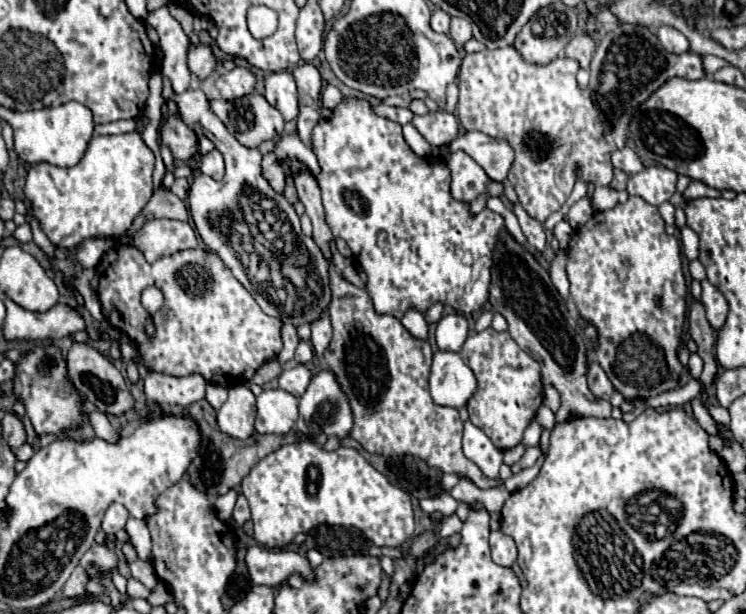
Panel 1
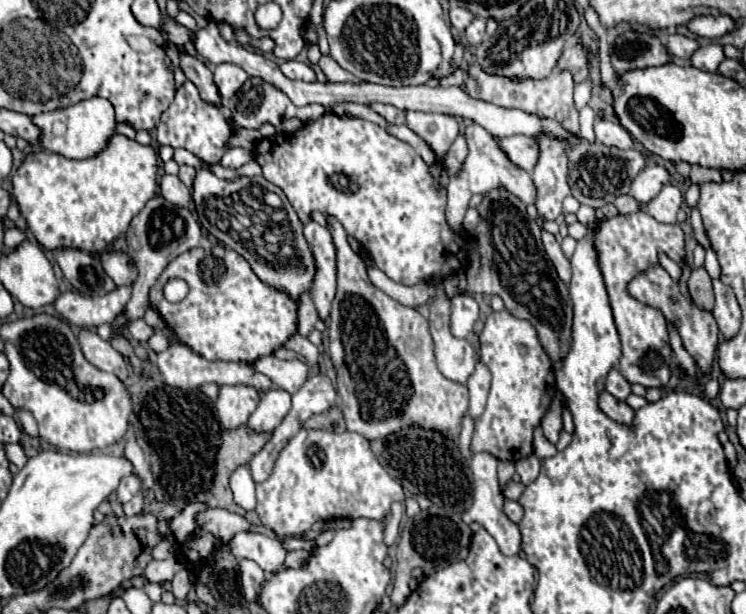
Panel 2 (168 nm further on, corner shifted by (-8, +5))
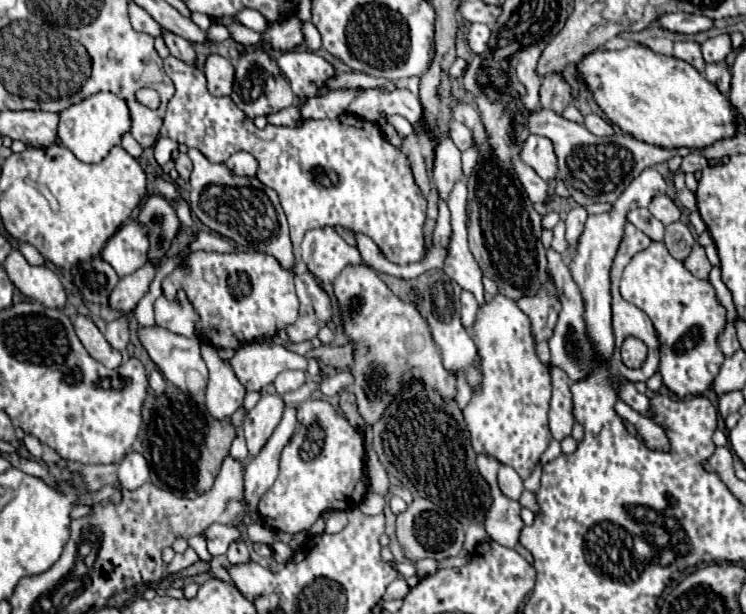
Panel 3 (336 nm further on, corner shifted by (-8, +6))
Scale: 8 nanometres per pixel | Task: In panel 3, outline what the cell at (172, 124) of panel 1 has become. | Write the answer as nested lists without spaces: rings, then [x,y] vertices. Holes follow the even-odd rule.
[[[167,56],[163,60],[163,68],[167,76],[175,84],[175,94],[169,100],[167,114],[161,126],[161,136],[171,138],[179,144],[187,144],[189,148],[197,148],[211,162],[225,162],[233,152],[245,150],[253,154],[259,162],[259,180],[273,188],[279,194],[279,202],[285,210],[289,222],[289,234],[295,252],[299,254],[301,240],[307,230],[321,226],[345,226],[353,232],[361,232],[381,248],[387,260],[395,264],[411,264],[421,262],[425,254],[423,246],[423,224],[425,224],[425,200],[415,186],[413,172],[409,160],[399,148],[393,148],[375,122],[359,120],[359,116],[351,116],[349,112],[341,114],[335,120],[303,120],[299,126],[273,126],[267,124],[263,130],[255,128],[253,120],[241,112],[229,96],[217,98],[211,96],[205,86],[205,74],[201,68],[191,66],[175,56]]]

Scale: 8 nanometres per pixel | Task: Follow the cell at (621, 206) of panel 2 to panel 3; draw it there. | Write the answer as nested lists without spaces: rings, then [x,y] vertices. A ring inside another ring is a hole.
[[[656,196],[649,204],[651,214],[663,224],[673,224],[681,218],[681,210],[669,196]]]

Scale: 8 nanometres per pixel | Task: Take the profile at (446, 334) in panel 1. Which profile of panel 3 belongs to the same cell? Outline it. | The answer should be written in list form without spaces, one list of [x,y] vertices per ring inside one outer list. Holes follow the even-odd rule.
[[[463,290],[463,294],[461,294],[461,304],[463,304],[461,306],[461,322],[465,328],[471,328],[479,304],[477,304],[475,296],[471,296],[471,292],[467,292],[467,290]]]

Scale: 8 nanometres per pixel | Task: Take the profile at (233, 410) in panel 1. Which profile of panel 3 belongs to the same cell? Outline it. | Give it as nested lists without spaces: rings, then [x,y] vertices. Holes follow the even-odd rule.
[[[203,350],[203,358],[209,368],[205,406],[211,412],[211,416],[215,416],[217,420],[225,420],[243,404],[245,388],[237,380],[235,372],[231,372],[231,368],[225,362],[221,362],[215,350]]]

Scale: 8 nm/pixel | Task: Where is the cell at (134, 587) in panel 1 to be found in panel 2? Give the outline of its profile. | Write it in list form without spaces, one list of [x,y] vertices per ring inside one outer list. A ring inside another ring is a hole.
[[[171,557],[171,559],[165,559],[165,561],[149,561],[145,571],[143,571],[143,577],[149,581],[149,583],[163,583],[163,581],[171,581],[173,575],[183,567],[183,563],[179,563],[177,557]]]

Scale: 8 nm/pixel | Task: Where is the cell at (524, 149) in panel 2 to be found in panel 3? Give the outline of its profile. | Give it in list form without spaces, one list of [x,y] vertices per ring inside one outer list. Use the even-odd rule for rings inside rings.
[[[529,136],[527,142],[523,144],[521,158],[547,182],[559,174],[553,144],[551,144],[551,140],[547,140],[543,136]]]

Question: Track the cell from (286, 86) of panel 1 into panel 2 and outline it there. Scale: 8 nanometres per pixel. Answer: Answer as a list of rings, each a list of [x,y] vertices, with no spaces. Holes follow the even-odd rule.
[[[283,61],[281,63],[281,71],[285,77],[289,79],[295,79],[295,81],[313,81],[315,79],[315,73],[309,65],[305,63],[299,63],[299,61]]]

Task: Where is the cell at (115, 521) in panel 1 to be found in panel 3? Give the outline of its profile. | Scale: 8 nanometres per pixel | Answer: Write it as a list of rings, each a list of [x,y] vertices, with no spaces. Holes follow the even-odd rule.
[[[139,452],[127,454],[119,464],[117,476],[119,476],[121,486],[127,490],[135,490],[141,484],[145,484],[149,480],[149,466],[147,466],[147,460],[143,458],[143,454],[139,454]]]

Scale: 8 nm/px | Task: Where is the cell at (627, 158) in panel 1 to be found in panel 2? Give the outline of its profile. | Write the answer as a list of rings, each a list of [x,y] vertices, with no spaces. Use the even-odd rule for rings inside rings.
[[[597,121],[595,123],[595,135],[603,145],[617,147],[617,149],[633,149],[633,139],[627,129],[623,129],[619,123],[611,121]]]

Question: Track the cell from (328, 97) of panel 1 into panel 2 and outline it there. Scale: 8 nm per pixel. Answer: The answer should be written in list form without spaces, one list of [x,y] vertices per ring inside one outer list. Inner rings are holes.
[[[321,57],[319,67],[323,69],[327,81],[355,81],[355,77],[351,73],[347,73],[345,69],[341,69],[331,57]]]

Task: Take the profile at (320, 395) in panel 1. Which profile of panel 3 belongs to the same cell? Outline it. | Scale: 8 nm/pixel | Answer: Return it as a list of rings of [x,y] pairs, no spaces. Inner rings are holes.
[[[285,408],[283,420],[275,428],[273,436],[267,440],[263,450],[245,466],[245,502],[249,512],[257,512],[259,500],[265,496],[265,492],[271,488],[279,474],[279,454],[293,436],[297,424],[295,414],[295,408]]]

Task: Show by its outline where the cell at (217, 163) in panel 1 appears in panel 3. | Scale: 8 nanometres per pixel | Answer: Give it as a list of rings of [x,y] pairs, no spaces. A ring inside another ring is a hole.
[[[235,152],[227,162],[225,166],[235,172],[237,176],[257,176],[257,160],[249,154],[249,152]]]

